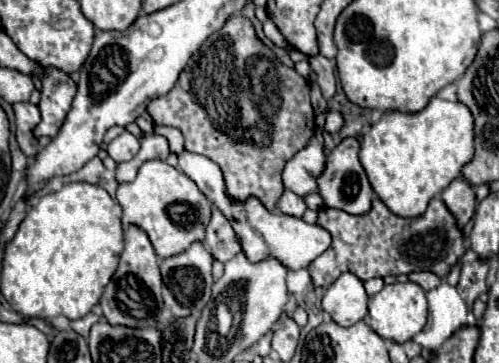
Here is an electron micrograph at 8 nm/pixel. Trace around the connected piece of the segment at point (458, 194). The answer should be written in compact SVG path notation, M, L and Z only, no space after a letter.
M463 178L453 180L441 192L441 200L449 208L449 212L455 216L459 228L463 228L471 220L475 212L475 192L471 186L467 186L467 182L463 182Z

